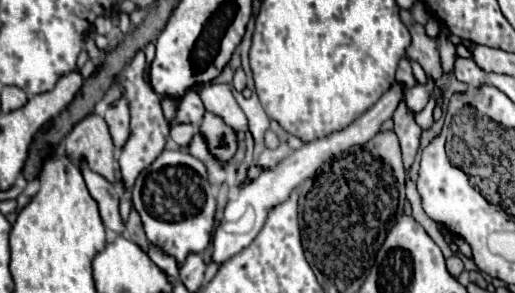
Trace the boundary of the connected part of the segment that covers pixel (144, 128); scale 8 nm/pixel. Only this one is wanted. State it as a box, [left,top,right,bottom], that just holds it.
[118,66,172,224]

